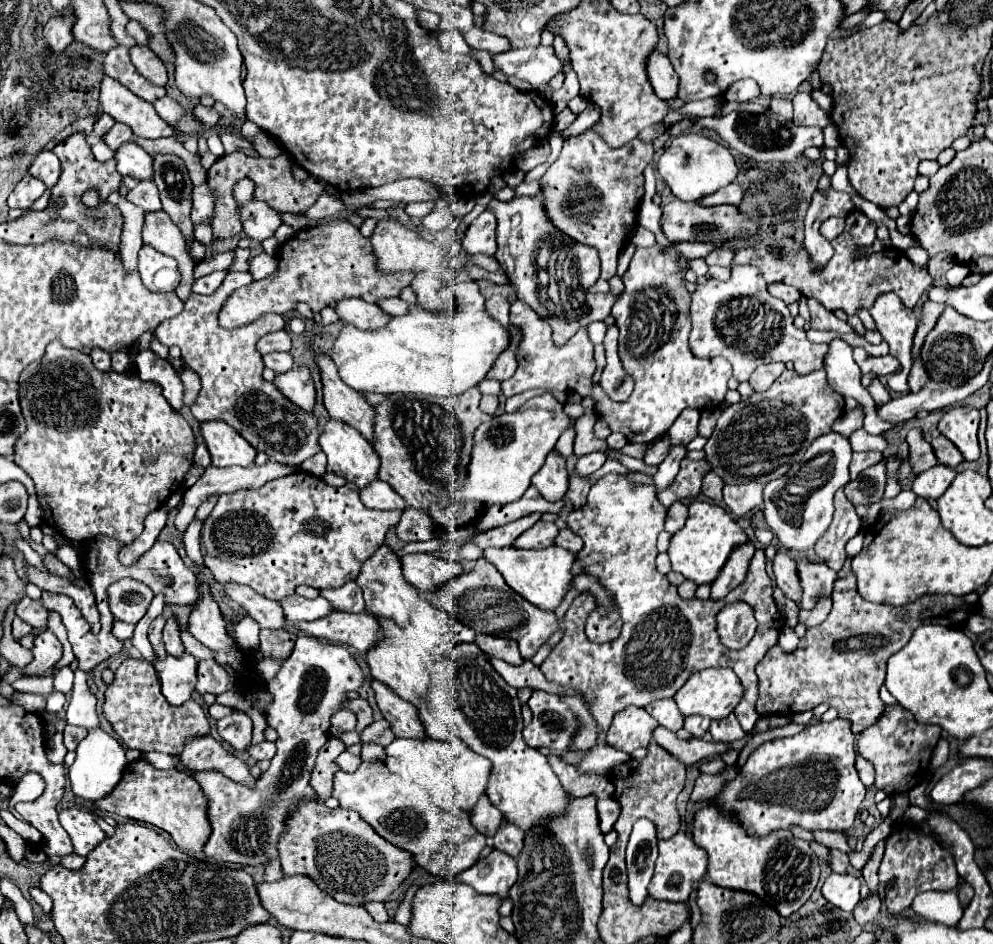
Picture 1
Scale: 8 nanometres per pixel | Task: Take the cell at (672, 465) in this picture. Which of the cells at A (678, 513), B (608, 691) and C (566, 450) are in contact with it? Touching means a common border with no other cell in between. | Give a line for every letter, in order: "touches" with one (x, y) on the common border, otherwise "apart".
A: apart
B: touches (654, 485)
C: apart

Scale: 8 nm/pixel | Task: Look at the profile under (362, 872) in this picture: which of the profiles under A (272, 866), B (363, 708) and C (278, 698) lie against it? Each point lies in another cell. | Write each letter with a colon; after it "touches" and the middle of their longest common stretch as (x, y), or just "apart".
A: touches (281, 866)
B: apart
C: touches (285, 818)

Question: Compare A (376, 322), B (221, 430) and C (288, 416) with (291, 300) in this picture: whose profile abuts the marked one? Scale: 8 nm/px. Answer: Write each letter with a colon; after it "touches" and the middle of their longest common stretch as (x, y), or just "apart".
A: touches (356, 298)
B: apart
C: touches (243, 325)

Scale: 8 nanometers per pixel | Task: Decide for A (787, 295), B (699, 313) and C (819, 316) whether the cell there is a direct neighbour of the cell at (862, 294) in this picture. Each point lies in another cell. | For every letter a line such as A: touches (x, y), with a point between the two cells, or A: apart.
A: touches (788, 285)
B: touches (756, 267)
C: touches (822, 305)

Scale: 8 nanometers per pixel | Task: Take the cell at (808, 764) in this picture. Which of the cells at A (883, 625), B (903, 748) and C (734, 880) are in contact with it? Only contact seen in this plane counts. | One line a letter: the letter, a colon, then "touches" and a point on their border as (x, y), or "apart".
A: touches (850, 725)
B: touches (855, 746)
C: touches (743, 827)

